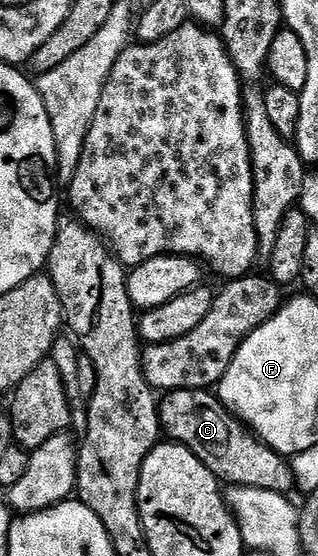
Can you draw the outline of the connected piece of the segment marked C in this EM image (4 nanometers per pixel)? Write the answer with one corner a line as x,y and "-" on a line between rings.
178,388
176,392
168,392
158,401
159,406
159,426
162,435
166,437
168,441
185,446
193,454
197,454
197,458
201,458
201,462
205,467
212,472
216,478
219,479
224,485
234,486
236,488
260,488
261,490
271,490
273,492
282,492
284,494
290,493
290,488
294,489
296,487
295,476
291,472
291,466
288,457
281,456
279,453
275,452
267,444
264,444
262,440
256,438
240,421
236,420
226,408
223,407
222,402
220,402
218,395
212,394
210,391
204,390
202,388

